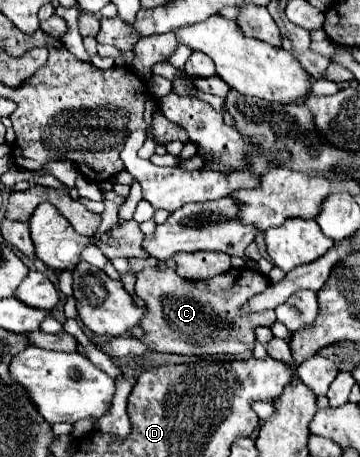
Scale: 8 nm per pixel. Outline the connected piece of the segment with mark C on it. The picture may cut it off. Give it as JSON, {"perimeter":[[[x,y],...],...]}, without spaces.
{"perimeter":[[[147,267],[136,277],[134,291],[145,301],[147,313],[139,321],[143,335],[139,337],[149,349],[161,353],[181,355],[247,355],[253,351],[255,327],[273,325],[275,311],[251,313],[251,317],[239,317],[239,305],[267,289],[269,279],[249,269],[231,269],[227,275],[213,277],[209,281],[181,279],[171,267],[157,271]]]}

